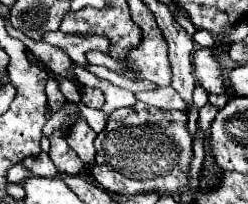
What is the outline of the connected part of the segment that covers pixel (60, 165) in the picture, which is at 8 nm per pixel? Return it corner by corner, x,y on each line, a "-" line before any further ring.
79,113
69,115
69,117
61,123
61,127
57,127
57,129
53,131
53,135
49,137
49,141
51,141
49,157
51,157
51,161
55,163
57,171
59,171
59,173
65,173
65,175
77,175
77,173
81,173
81,169
85,167
85,163
77,157
77,153
69,147
69,143
67,143
65,137
63,137
63,133
69,133
71,127
77,123
77,117
79,117

